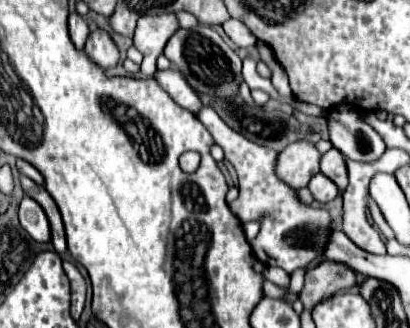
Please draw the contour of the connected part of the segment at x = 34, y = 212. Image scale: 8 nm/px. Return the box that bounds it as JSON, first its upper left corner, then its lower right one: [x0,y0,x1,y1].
[20,196,50,242]

